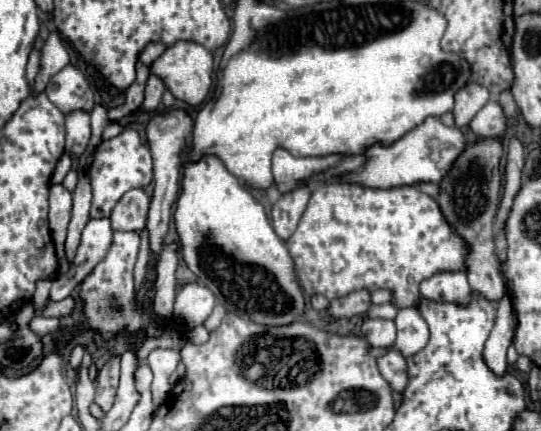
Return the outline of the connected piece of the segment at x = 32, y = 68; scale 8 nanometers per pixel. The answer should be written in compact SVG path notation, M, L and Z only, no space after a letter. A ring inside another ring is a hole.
M33 47L31 53L29 53L29 61L27 61L27 81L29 81L29 85L33 85L33 79L39 71L39 63L41 63L41 51L37 47Z

